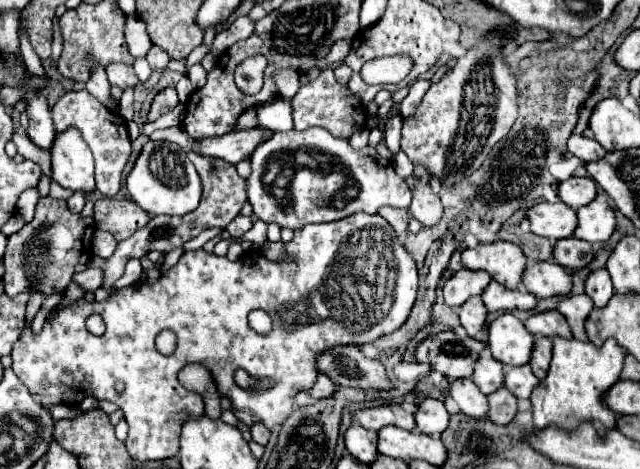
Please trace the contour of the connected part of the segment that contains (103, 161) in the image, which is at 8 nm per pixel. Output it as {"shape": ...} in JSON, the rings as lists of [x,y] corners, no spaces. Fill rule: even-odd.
{"shape":[[[85,90],[81,92],[67,92],[59,98],[59,102],[53,106],[53,122],[57,132],[65,132],[67,128],[77,128],[87,142],[87,146],[93,152],[95,168],[97,168],[97,188],[103,196],[115,196],[121,188],[121,176],[123,168],[131,156],[131,140],[127,136],[125,120],[101,106],[91,94]]]}

